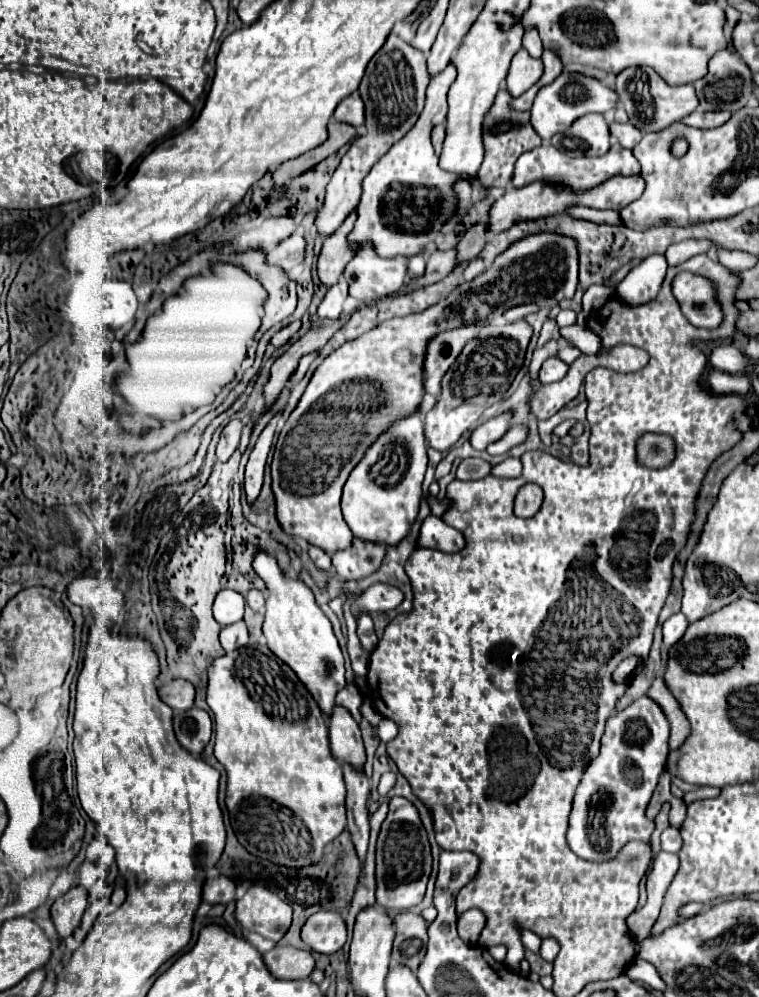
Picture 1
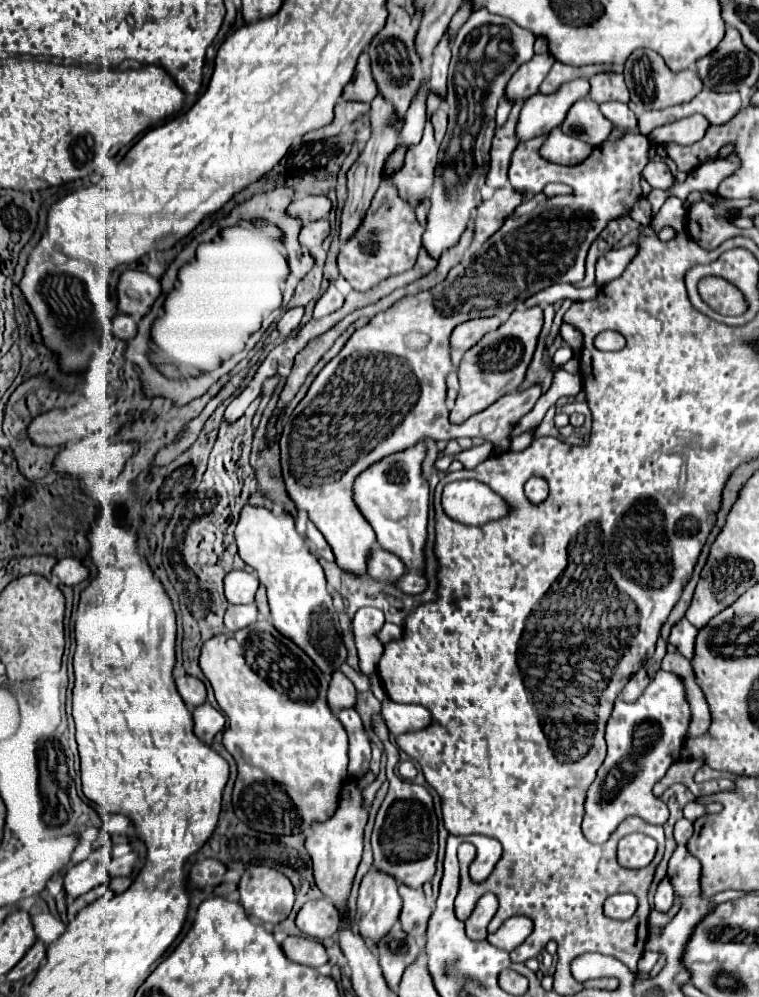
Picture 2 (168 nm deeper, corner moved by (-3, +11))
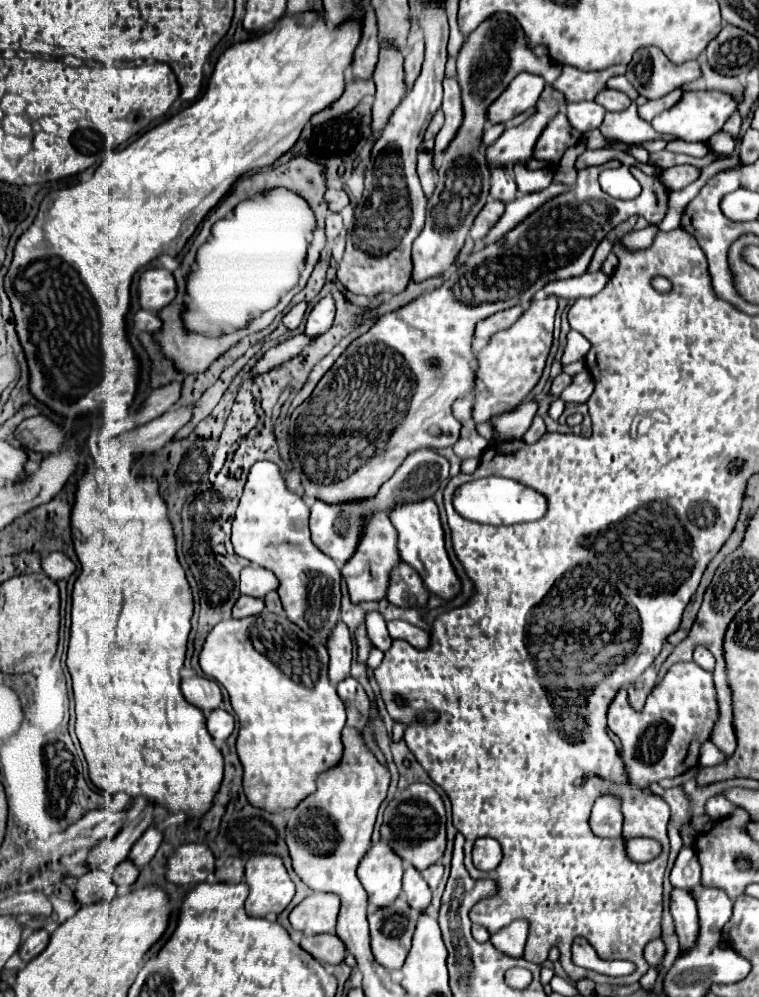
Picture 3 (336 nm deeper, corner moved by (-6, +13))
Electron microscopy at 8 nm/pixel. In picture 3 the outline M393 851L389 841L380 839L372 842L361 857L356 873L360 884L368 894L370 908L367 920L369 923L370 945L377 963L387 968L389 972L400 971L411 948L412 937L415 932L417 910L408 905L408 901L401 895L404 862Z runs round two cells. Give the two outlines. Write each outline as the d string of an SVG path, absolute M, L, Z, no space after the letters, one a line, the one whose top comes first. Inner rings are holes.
M389 841L372 842L361 857L356 873L368 894L370 908L384 908L401 895L404 862Z
M399 895L392 904L384 908L372 908L367 920L369 923L370 945L377 963L387 968L389 972L400 971L411 948L412 937L415 932L417 910L413 910L408 905L408 901L403 895Z

